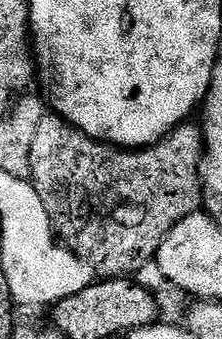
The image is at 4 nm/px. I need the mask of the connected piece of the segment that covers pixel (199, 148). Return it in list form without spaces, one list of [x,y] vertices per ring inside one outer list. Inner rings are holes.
[[[45,113],[41,124],[38,125],[38,134],[34,137],[34,149],[31,150],[30,159],[32,161],[31,182],[36,186],[38,197],[42,197],[42,205],[46,205],[46,213],[52,222],[52,229],[56,232],[59,242],[67,247],[69,251],[82,260],[82,262],[92,268],[97,276],[106,279],[123,279],[135,276],[140,268],[147,263],[153,262],[170,229],[182,221],[182,217],[190,217],[190,213],[201,210],[202,207],[202,180],[200,178],[201,163],[204,160],[204,133],[199,126],[195,127],[195,122],[185,121],[180,126],[174,128],[166,138],[159,139],[156,143],[151,143],[148,147],[139,149],[121,149],[112,143],[104,143],[100,139],[91,139],[86,133],[82,133],[77,127],[72,126],[55,113]]]

